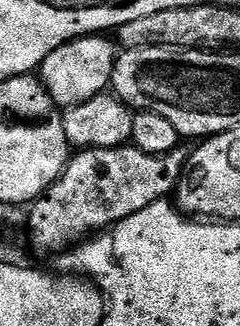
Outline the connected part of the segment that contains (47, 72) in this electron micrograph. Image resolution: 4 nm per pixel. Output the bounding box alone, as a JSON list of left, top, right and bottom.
[40,36,116,108]

